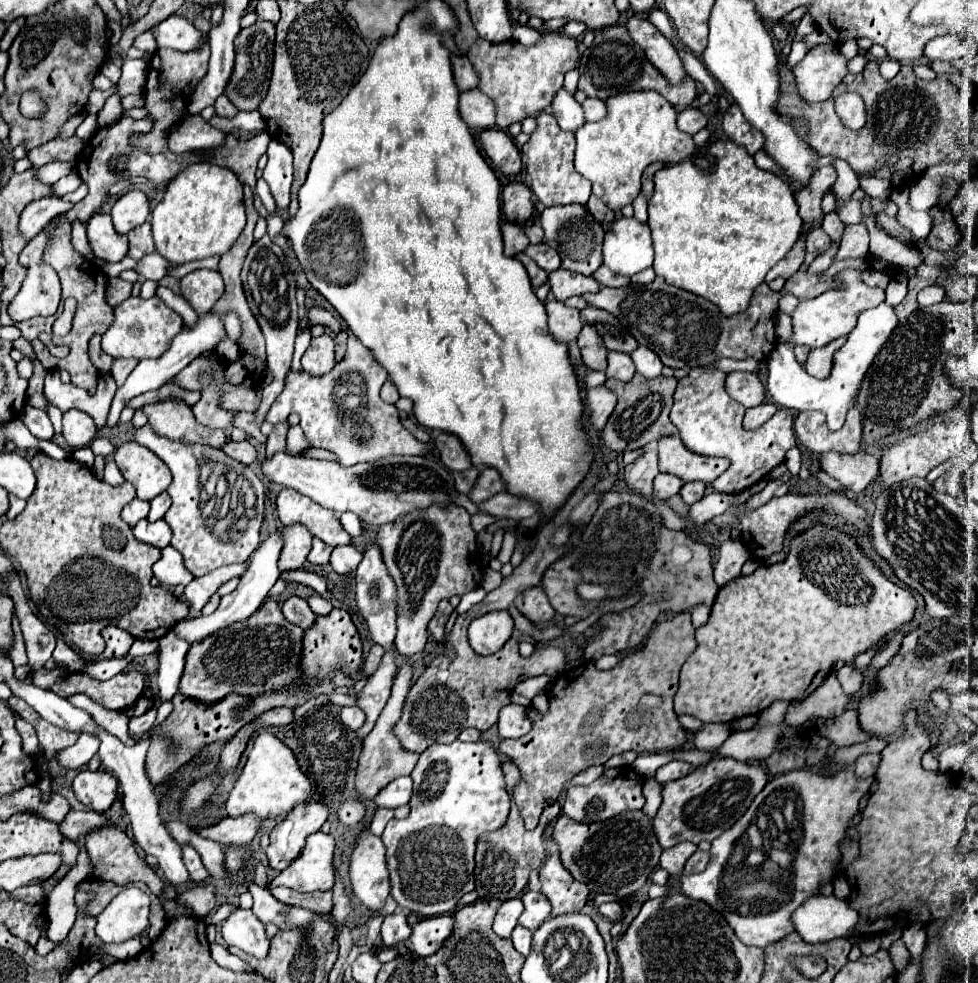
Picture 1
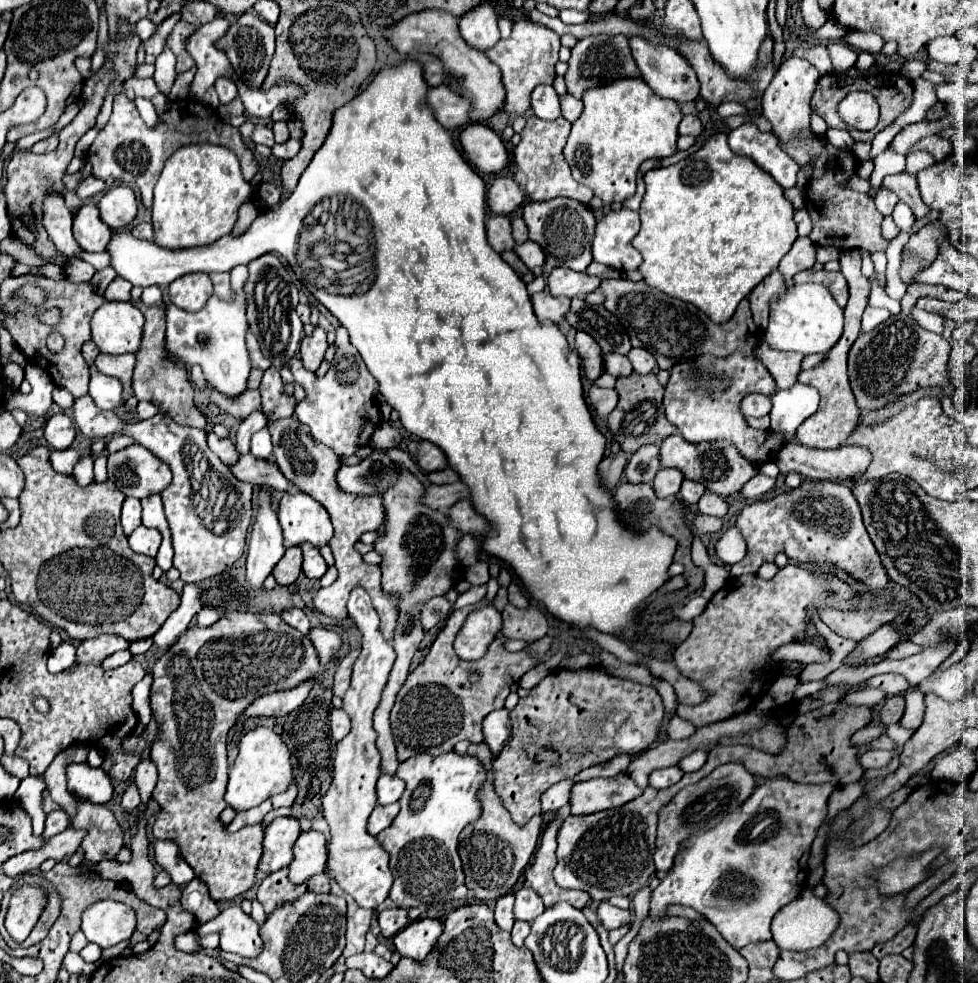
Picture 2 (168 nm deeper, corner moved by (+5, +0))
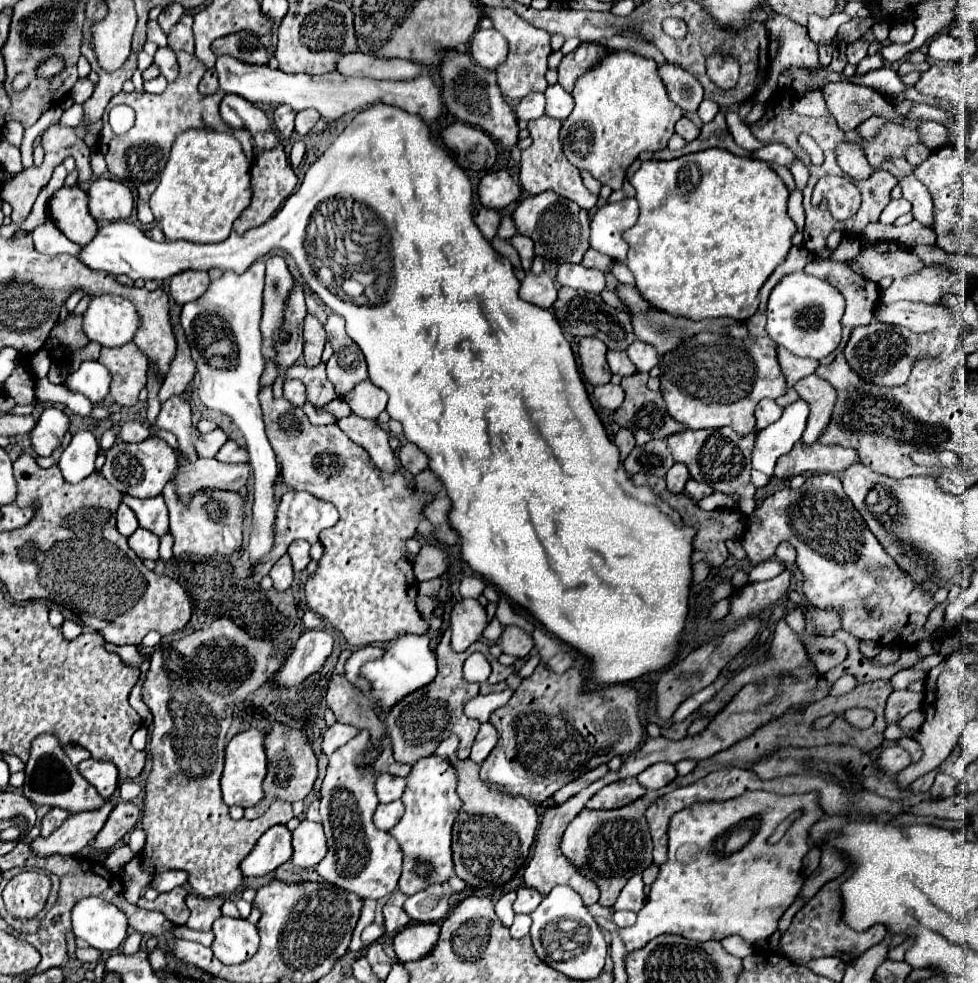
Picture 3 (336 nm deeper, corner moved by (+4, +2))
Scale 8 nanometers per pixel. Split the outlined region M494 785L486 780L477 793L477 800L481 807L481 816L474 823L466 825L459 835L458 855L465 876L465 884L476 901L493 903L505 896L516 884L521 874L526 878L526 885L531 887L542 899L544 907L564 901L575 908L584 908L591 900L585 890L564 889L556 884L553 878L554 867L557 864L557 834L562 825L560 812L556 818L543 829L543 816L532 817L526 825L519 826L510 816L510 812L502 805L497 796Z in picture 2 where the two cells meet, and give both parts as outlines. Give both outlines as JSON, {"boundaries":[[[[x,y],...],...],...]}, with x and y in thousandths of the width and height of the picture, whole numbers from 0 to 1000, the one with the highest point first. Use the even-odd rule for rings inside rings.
{"boundaries":[[[[497,793],[488,807],[492,830],[485,837],[476,839],[469,849],[468,870],[475,891],[475,899],[487,917],[504,919],[516,911],[533,892],[536,884],[543,878],[551,851],[555,844],[555,830],[544,831],[538,839],[531,840],[513,819],[505,799]]],[[[573,826],[569,827],[567,831],[554,844],[545,874],[539,880],[539,884],[535,885],[536,893],[538,893],[538,900],[550,908],[556,923],[577,917],[594,925],[604,916],[603,909],[598,905],[574,903],[565,893],[566,882],[570,879],[570,848],[576,836]]]]}

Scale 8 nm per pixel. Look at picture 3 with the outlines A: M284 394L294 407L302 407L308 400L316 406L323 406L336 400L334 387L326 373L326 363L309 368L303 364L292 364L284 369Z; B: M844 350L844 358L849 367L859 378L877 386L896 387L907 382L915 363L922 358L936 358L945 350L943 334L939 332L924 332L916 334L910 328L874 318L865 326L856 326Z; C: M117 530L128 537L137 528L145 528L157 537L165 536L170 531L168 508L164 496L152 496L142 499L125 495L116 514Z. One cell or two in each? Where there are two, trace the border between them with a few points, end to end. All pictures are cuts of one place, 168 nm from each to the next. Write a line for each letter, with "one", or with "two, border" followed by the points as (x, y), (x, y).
A: two, border (285, 380), (297, 378), (304, 385), (305, 397), (307, 399)
B: one
C: two, border (122, 502), (135, 514), (140, 527)

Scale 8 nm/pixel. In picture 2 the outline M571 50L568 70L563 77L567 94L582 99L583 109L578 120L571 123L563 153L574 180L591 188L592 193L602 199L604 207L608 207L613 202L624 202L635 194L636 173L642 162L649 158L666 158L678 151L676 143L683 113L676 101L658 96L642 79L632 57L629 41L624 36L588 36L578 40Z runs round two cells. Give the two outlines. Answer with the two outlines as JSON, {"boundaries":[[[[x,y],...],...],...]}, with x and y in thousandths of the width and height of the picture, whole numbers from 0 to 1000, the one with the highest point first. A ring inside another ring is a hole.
{"boundaries":[[[[636,36],[622,37],[601,37],[594,39],[591,44],[584,49],[584,57],[580,62],[581,71],[576,75],[580,96],[594,101],[595,95],[602,90],[610,90],[622,85],[635,78],[655,77],[652,71],[643,42]]],[[[655,77],[635,78],[615,89],[602,90],[594,98],[596,111],[591,122],[584,125],[583,136],[576,151],[585,180],[592,187],[604,191],[616,202],[618,211],[627,205],[638,205],[650,195],[654,168],[664,161],[681,161],[693,154],[693,130],[698,120],[691,103],[677,100]]]]}

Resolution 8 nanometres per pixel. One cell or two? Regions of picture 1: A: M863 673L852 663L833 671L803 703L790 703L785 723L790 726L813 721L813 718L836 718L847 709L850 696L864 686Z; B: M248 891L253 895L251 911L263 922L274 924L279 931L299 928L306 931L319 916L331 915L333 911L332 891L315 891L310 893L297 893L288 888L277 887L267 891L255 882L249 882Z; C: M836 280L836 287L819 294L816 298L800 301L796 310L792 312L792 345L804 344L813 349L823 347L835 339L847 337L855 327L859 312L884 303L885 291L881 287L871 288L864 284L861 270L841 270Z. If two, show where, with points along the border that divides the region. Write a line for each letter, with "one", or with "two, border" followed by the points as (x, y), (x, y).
A: two, border (833, 672), (841, 688), (850, 695)
B: two, border (269, 892), (277, 899), (290, 905), (299, 905), (311, 909), (319, 915)
C: one

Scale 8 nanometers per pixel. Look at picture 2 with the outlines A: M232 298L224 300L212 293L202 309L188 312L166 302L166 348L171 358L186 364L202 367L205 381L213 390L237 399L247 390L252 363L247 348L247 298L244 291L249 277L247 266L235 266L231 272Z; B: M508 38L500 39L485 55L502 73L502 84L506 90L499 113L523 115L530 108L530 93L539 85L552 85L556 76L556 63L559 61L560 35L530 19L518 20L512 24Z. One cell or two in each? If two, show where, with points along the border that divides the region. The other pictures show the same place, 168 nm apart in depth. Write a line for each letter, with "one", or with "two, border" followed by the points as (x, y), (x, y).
A: one
B: one

